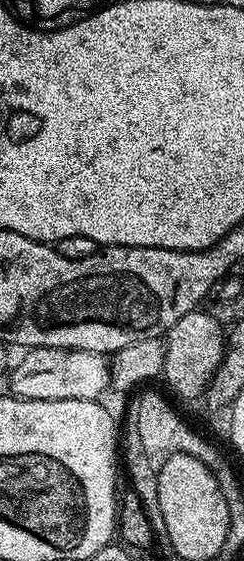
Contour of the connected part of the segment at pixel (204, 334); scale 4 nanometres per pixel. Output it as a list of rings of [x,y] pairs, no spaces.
[[[197,310],[186,314],[182,318],[178,318],[178,322],[174,322],[174,326],[163,337],[164,341],[164,370],[162,380],[172,387],[171,395],[173,397],[181,396],[184,400],[196,400],[205,395],[208,391],[208,384],[214,378],[214,374],[218,370],[218,366],[224,357],[224,342],[226,339],[225,329],[220,321],[208,313],[206,310]]]

